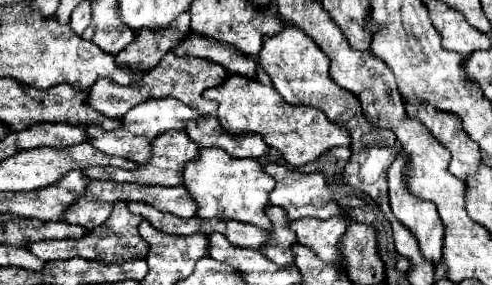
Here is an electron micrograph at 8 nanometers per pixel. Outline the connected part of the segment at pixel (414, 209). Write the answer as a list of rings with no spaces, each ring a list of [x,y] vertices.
[[[399,153],[397,159],[393,161],[393,165],[389,167],[387,171],[387,181],[389,181],[389,203],[391,203],[391,209],[395,213],[395,217],[407,225],[415,235],[417,235],[417,241],[419,241],[419,247],[421,247],[421,253],[425,257],[429,257],[429,261],[433,261],[435,265],[441,261],[441,249],[443,249],[443,225],[441,225],[441,219],[437,215],[437,207],[435,203],[431,201],[425,201],[425,199],[419,199],[415,197],[409,187],[407,187],[407,181],[405,181],[405,169],[409,167],[409,155],[407,153]]]

